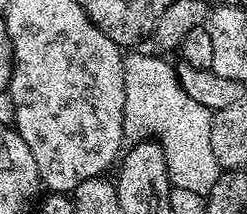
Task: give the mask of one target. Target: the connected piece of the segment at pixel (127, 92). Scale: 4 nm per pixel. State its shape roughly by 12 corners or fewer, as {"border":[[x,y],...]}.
{"border":[[123,56],[122,135],[162,146],[171,186],[203,195],[220,166],[175,68]]}

